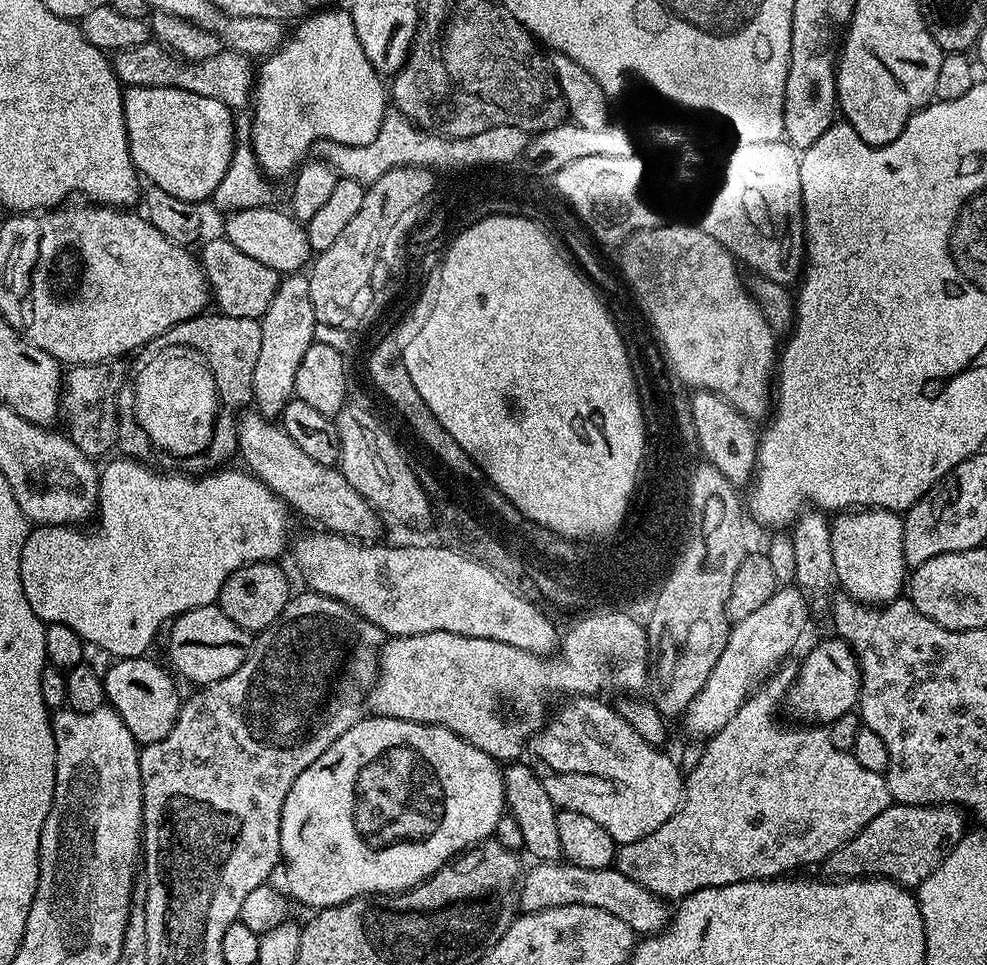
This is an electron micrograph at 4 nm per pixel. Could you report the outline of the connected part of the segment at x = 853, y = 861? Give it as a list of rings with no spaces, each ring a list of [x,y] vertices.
[[[889,804],[874,822],[866,822],[863,830],[852,840],[847,840],[842,847],[834,850],[823,861],[827,875],[832,878],[879,878],[893,880],[895,884],[903,884],[909,890],[919,888],[921,882],[930,878],[938,866],[958,846],[958,842],[964,837],[966,825],[964,825],[965,809],[955,804]]]

